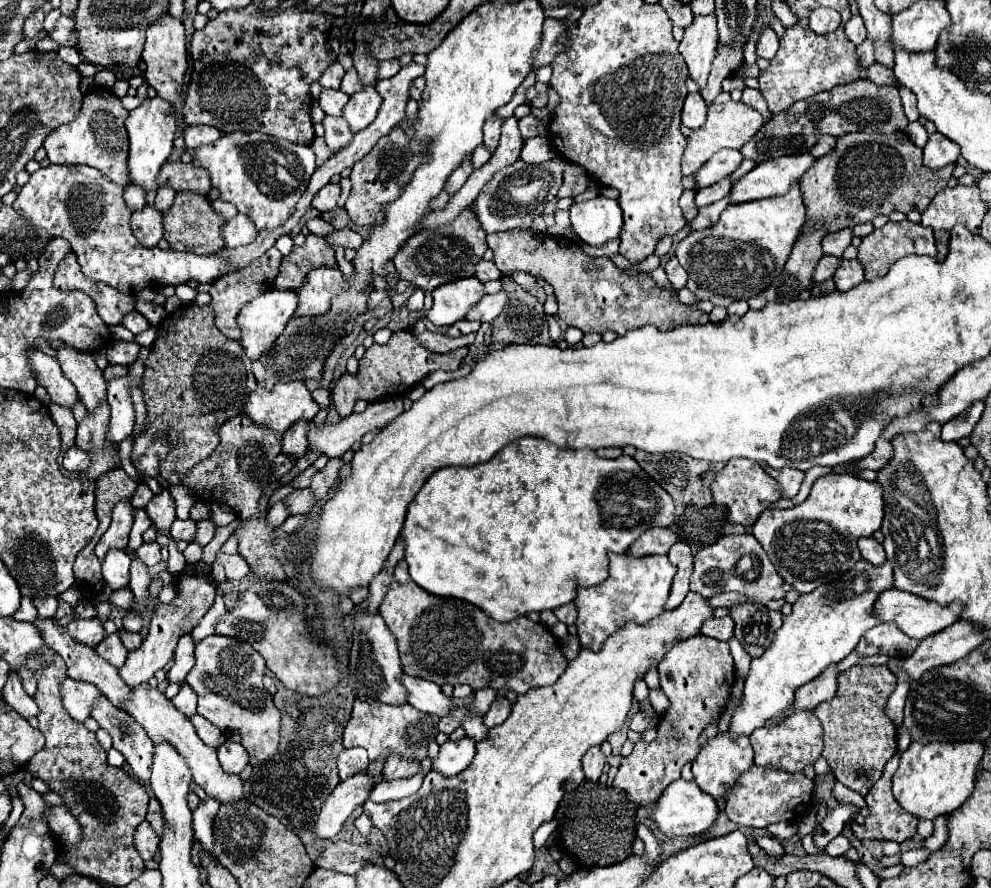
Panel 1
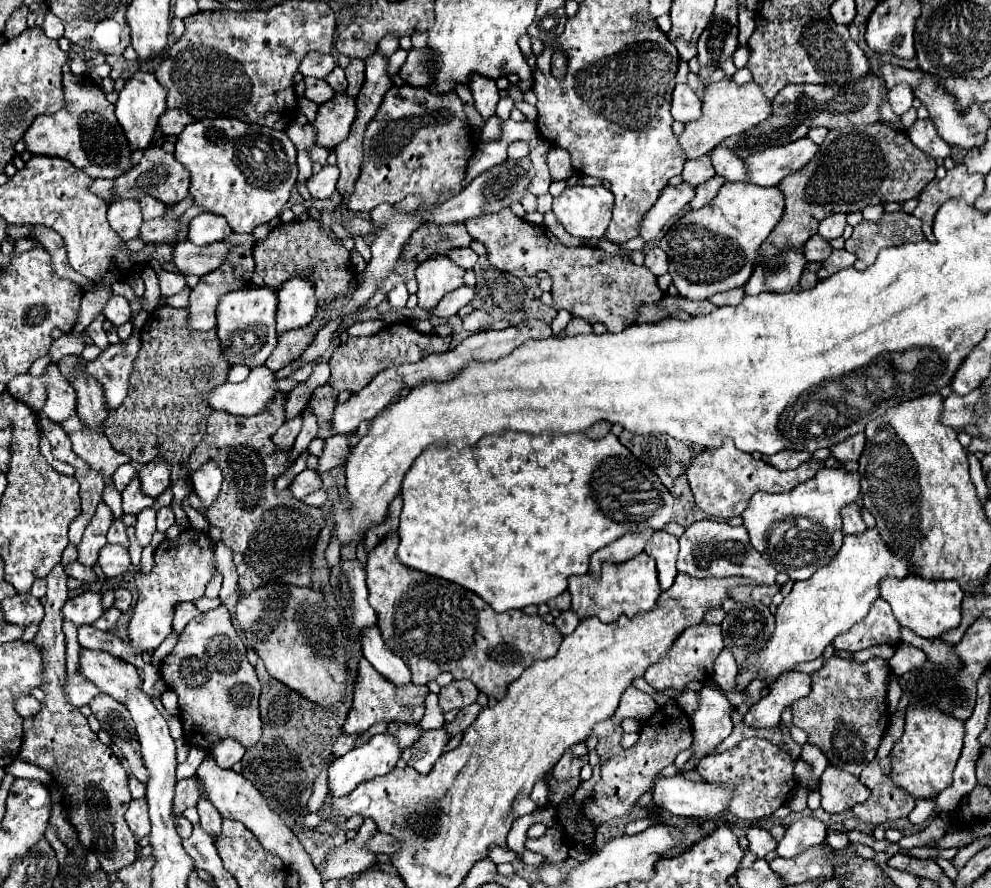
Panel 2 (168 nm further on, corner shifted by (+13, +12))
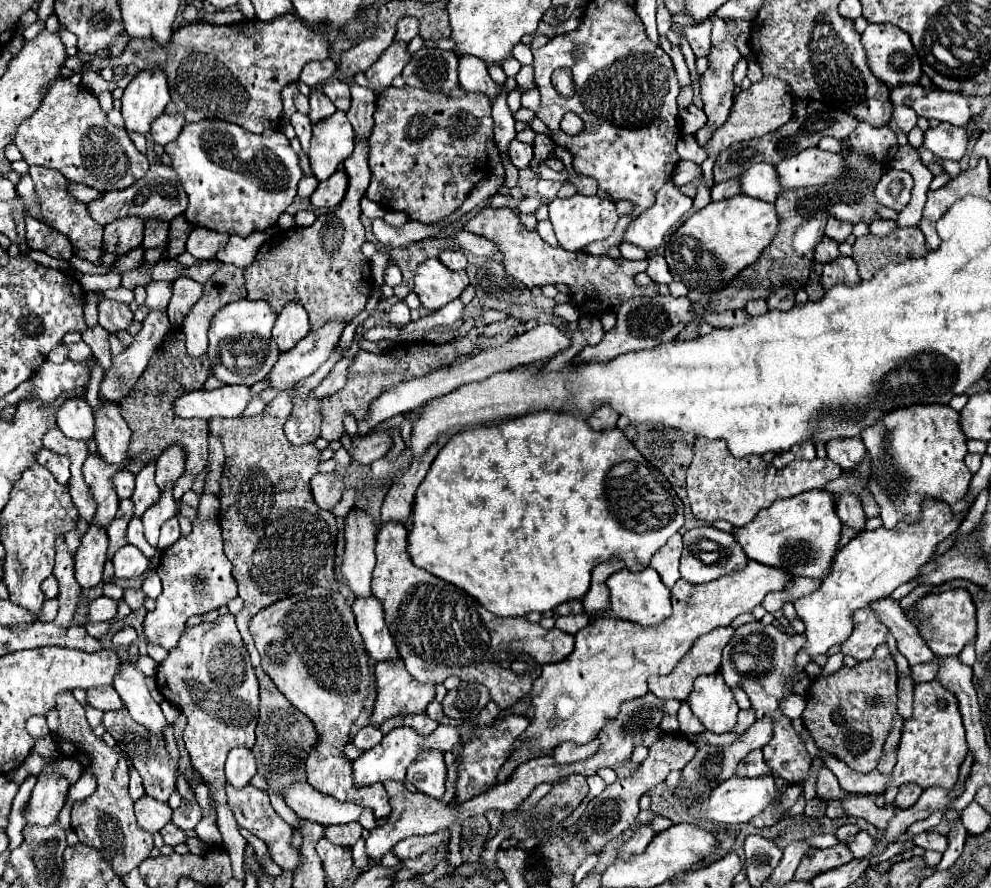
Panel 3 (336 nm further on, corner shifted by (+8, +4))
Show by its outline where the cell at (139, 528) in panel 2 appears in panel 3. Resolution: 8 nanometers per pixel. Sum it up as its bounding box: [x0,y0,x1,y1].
[142,483,178,547]

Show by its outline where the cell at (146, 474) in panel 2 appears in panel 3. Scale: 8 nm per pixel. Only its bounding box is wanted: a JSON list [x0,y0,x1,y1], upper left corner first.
[156,443,186,489]

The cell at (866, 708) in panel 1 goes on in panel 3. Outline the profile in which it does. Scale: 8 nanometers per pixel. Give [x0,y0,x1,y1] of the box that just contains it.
[802,645,898,773]

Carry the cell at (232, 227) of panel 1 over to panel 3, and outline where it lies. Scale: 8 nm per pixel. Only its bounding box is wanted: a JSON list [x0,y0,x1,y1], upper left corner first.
[186,227,226,259]

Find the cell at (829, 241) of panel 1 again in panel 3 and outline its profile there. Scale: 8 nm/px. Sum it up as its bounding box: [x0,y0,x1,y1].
[824,217,852,243]

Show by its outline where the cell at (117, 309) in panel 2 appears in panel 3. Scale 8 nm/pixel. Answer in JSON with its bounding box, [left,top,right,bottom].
[98,299,132,333]

